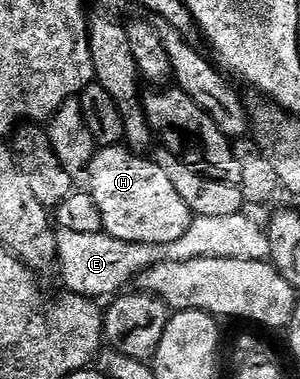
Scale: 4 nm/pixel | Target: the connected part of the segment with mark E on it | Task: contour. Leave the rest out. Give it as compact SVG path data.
M244 212L235 215L226 215L216 219L206 217L193 217L189 223L189 229L179 239L167 246L144 245L143 243L127 243L123 239L115 239L103 231L100 233L84 233L83 231L60 230L57 234L57 263L56 268L61 269L61 277L65 280L64 288L70 293L90 299L112 298L120 294L126 288L125 284L132 282L143 271L147 271L160 261L186 261L187 259L199 259L200 257L226 257L227 259L247 259L248 261L264 261L269 256L269 235L264 228L261 229L245 217Z

